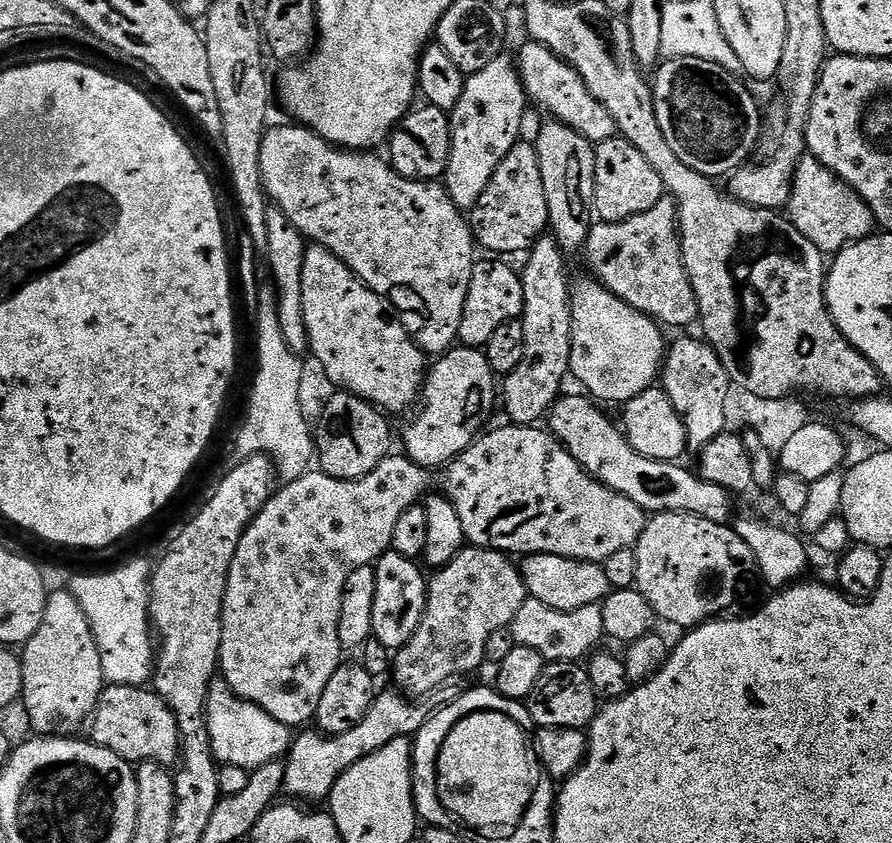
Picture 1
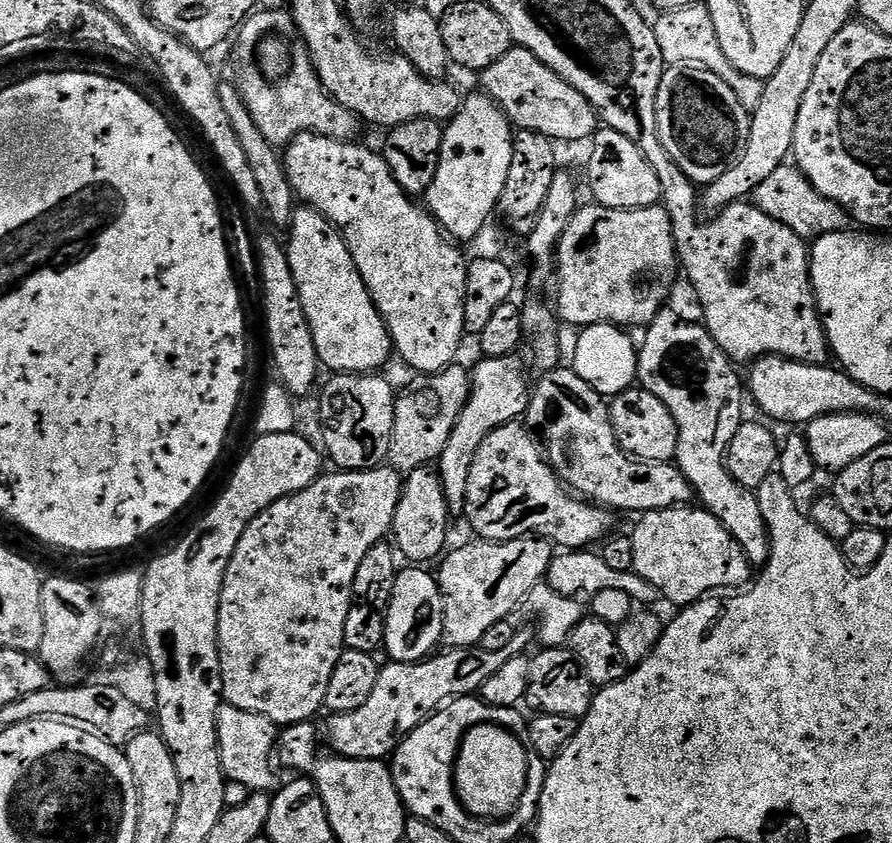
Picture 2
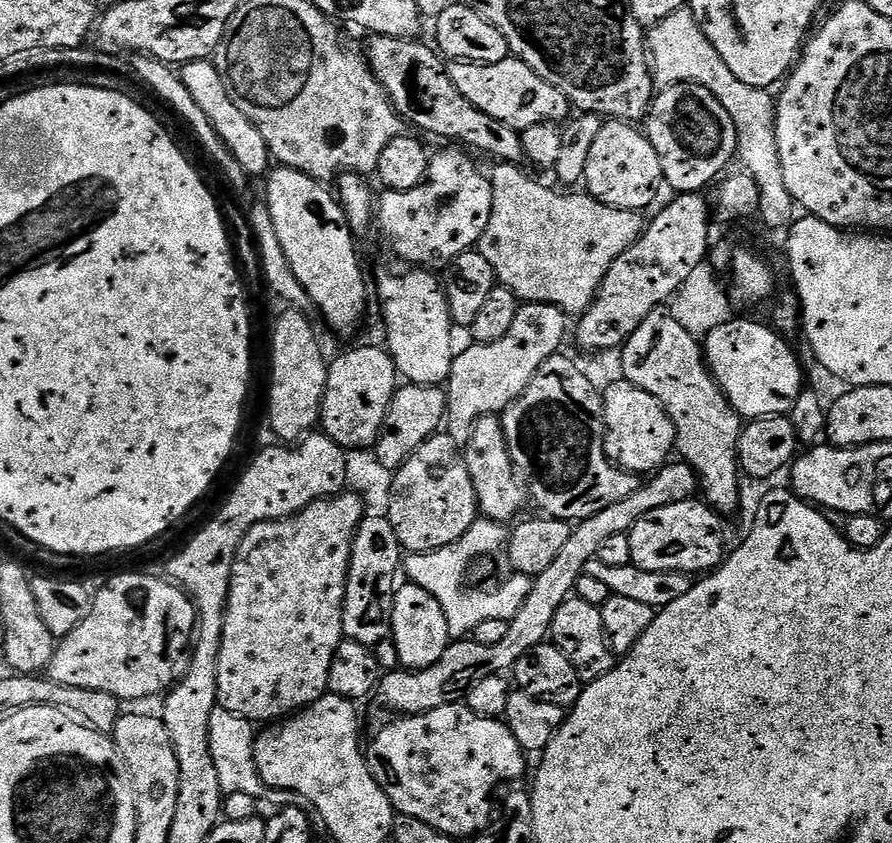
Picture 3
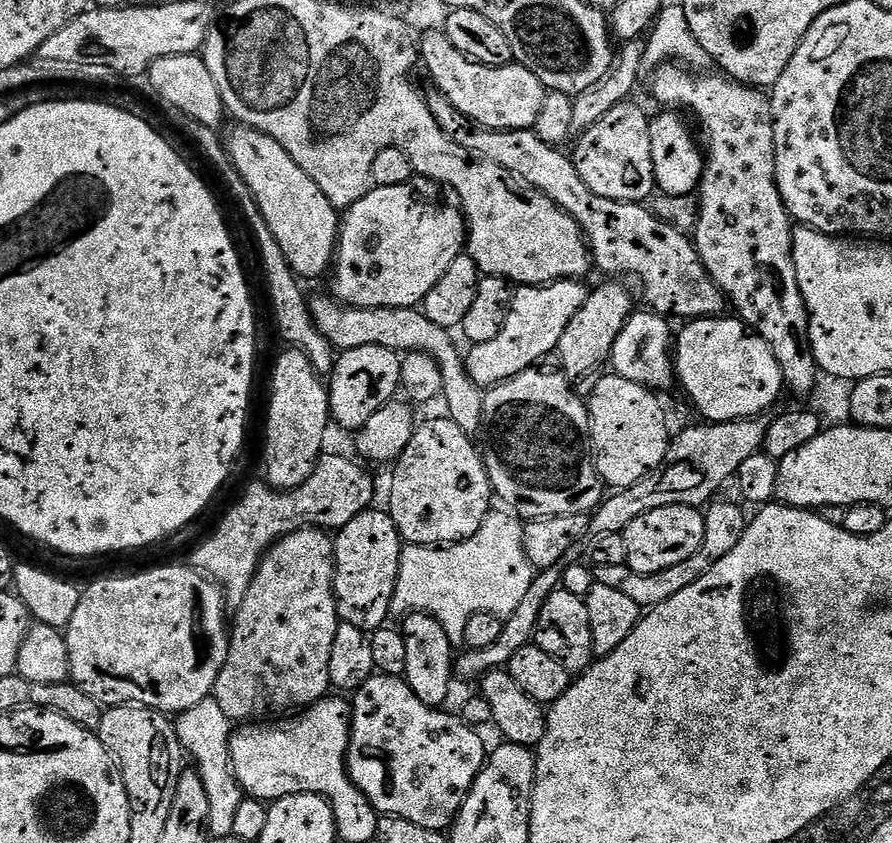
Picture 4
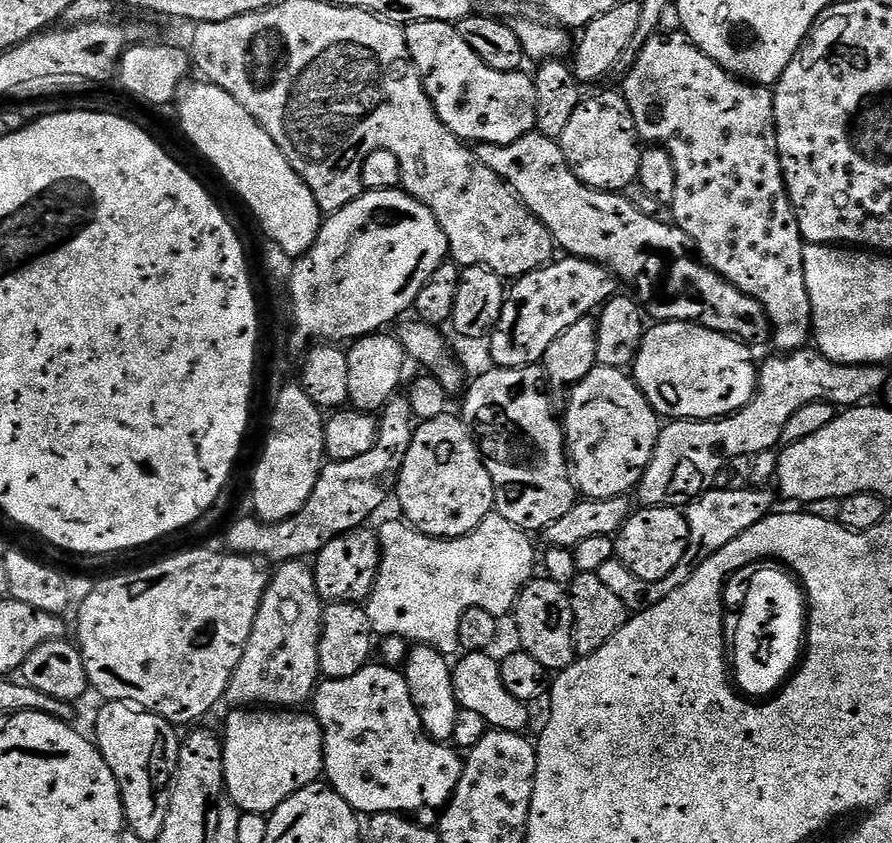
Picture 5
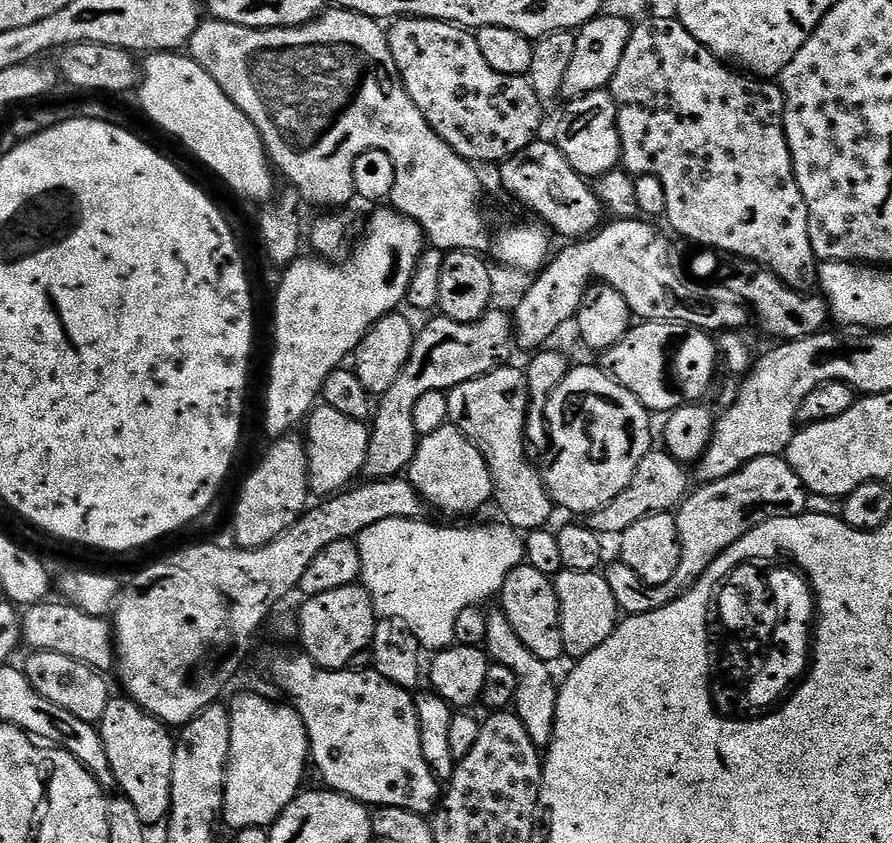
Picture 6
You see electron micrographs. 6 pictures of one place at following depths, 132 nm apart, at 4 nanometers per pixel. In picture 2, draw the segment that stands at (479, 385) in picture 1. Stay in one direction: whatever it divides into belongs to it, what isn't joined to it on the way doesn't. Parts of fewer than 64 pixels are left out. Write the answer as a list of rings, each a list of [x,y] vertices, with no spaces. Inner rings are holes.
[[[455,363],[440,372],[417,375],[412,378],[416,380],[409,382],[408,389],[397,395],[387,459],[397,472],[407,474],[439,461],[442,446],[446,446],[450,434],[454,434],[454,426],[470,398],[472,377],[467,367],[460,367],[459,363]]]

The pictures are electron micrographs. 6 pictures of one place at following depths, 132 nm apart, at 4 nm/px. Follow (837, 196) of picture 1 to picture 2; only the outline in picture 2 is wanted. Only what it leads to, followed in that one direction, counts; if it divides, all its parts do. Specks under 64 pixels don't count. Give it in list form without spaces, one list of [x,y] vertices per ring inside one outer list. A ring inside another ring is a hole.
[[[786,162],[762,182],[754,193],[754,203],[761,208],[770,218],[782,222],[782,226],[790,226],[794,234],[798,234],[806,242],[814,242],[820,236],[843,232],[849,227],[850,217],[848,211],[838,202],[818,194],[814,186],[800,173],[795,163]]]

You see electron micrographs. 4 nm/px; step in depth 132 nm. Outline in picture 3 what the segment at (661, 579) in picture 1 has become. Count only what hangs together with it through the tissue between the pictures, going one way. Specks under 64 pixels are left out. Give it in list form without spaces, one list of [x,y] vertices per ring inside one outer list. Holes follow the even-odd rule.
[[[696,498],[662,506],[662,510],[650,510],[646,518],[638,518],[628,533],[632,563],[642,570],[655,572],[711,573],[726,556],[724,524],[719,519],[723,520],[716,509]]]

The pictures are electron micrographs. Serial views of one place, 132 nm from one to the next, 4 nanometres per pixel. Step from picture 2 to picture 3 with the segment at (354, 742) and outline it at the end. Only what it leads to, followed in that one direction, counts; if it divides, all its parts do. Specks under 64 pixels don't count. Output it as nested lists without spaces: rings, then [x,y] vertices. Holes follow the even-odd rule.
[[[683,462],[665,463],[651,478],[645,479],[630,498],[622,498],[622,502],[614,502],[614,506],[606,506],[598,514],[579,521],[573,527],[566,546],[562,546],[558,558],[535,576],[528,600],[522,602],[522,610],[510,621],[506,638],[498,642],[498,646],[482,646],[472,643],[471,639],[460,638],[449,643],[448,649],[429,668],[415,670],[385,671],[376,687],[374,701],[380,708],[388,712],[396,712],[397,717],[417,716],[430,710],[438,710],[438,706],[459,704],[467,697],[478,682],[485,678],[498,676],[515,669],[518,658],[526,654],[526,650],[534,650],[534,646],[545,643],[549,639],[554,614],[558,614],[558,606],[566,602],[576,590],[578,578],[585,575],[588,563],[596,559],[598,550],[606,538],[619,532],[631,532],[638,518],[646,518],[650,510],[662,510],[662,506],[670,506],[674,502],[693,499],[698,492],[696,471]]]

